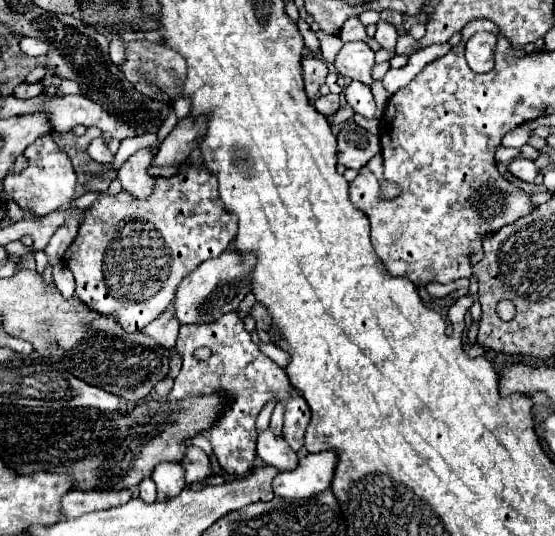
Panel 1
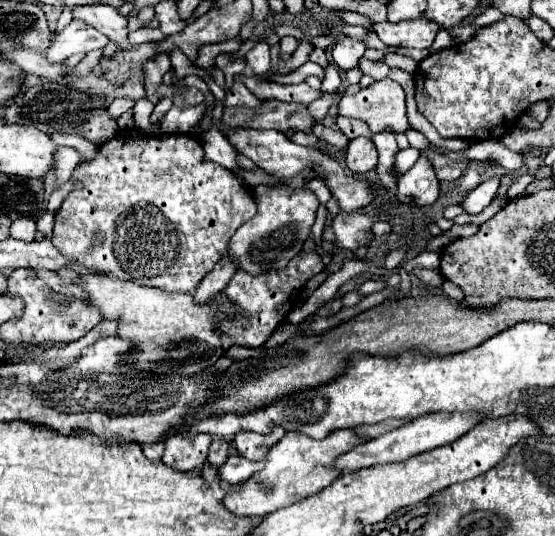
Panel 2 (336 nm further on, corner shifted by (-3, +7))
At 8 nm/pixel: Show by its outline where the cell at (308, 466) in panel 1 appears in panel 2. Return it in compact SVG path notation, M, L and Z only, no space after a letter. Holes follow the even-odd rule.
M431 413L431 415L423 415L417 417L413 421L407 421L405 425L387 431L381 437L369 439L363 445L353 447L351 451L339 455L335 459L335 469L337 471L357 471L357 469L365 469L365 467L375 467L375 465L383 465L383 463L399 463L399 461L407 461L413 455L449 445L451 441L459 439L461 435L465 435L473 425L477 425L477 421L471 421L471 417L447 417L445 413Z

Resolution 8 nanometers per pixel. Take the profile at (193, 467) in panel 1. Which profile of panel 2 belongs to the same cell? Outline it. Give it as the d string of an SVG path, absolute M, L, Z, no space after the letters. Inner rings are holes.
M213 437L211 447L209 447L207 461L209 461L211 465L221 465L221 463L227 459L227 449L229 449L229 443L227 443L225 439L217 439L217 437Z

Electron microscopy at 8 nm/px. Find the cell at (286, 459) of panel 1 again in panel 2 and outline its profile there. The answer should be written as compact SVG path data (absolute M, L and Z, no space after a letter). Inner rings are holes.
M273 425L271 433L261 435L261 433L253 433L253 431L241 431L235 435L235 447L237 451L247 457L249 461L261 461L263 453L267 453L267 449L271 445L275 445L279 439L283 439L285 429L281 425Z

